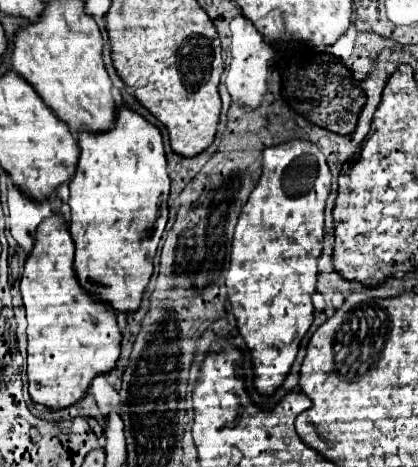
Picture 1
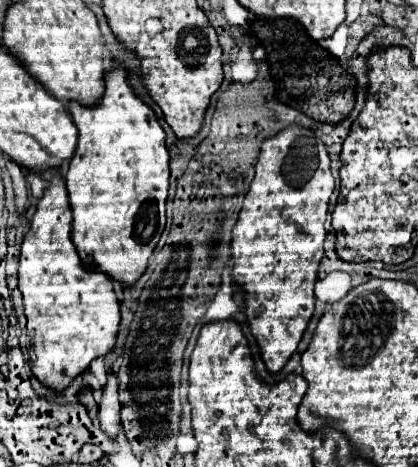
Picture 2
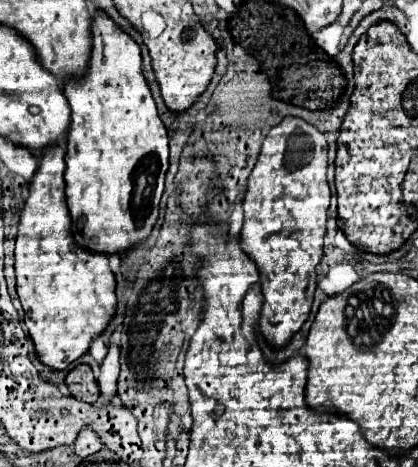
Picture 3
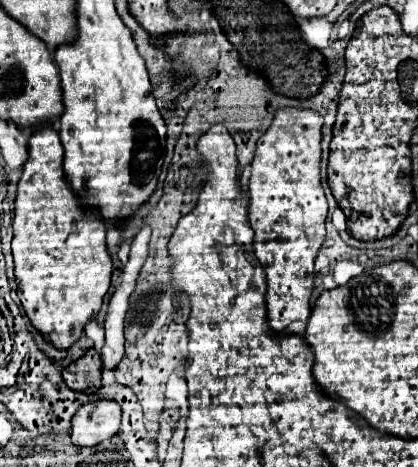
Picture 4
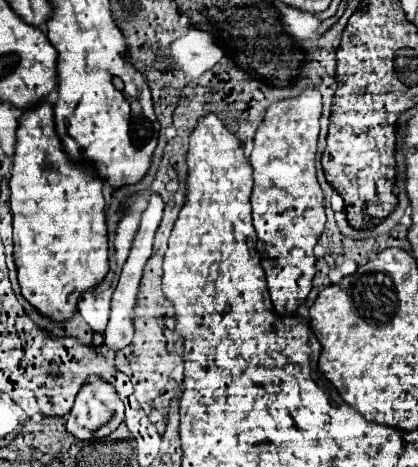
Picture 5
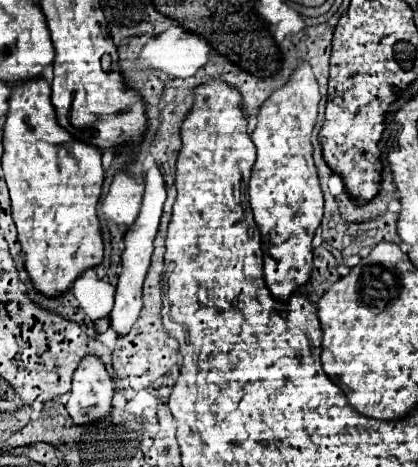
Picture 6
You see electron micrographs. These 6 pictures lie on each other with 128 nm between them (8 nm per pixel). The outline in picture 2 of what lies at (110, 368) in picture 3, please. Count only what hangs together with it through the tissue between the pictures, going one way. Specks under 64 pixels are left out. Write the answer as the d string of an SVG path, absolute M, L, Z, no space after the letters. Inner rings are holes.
M108 372L108 382L106 386L100 390L100 426L104 428L104 432L108 432L108 436L116 436L120 432L120 402L118 402L118 380L114 372Z

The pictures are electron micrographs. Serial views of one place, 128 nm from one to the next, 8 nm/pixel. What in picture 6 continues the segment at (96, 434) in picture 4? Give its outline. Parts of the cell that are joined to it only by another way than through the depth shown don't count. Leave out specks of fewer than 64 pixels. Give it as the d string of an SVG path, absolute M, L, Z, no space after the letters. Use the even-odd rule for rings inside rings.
M84 356L74 372L70 398L66 402L66 410L70 412L72 420L76 424L90 424L102 420L110 414L112 396L114 384L100 356Z

